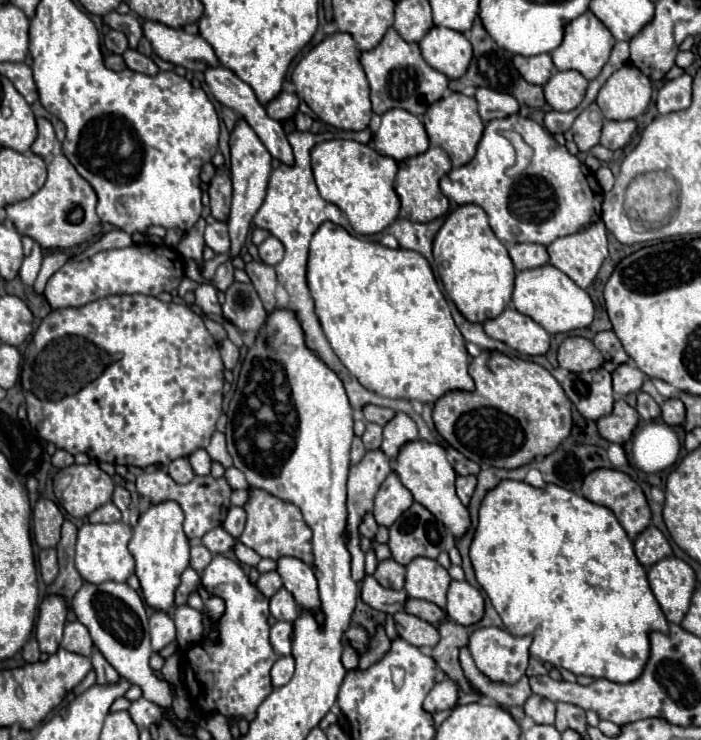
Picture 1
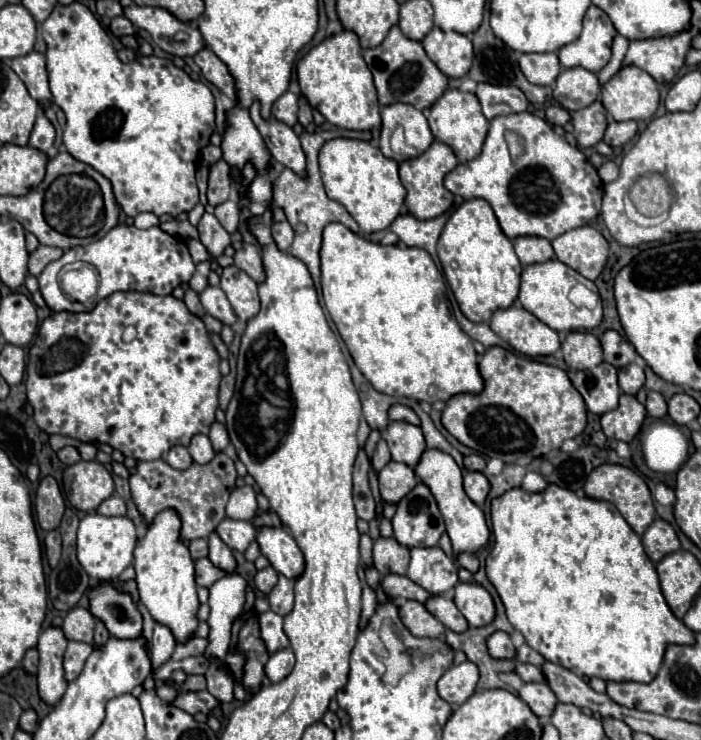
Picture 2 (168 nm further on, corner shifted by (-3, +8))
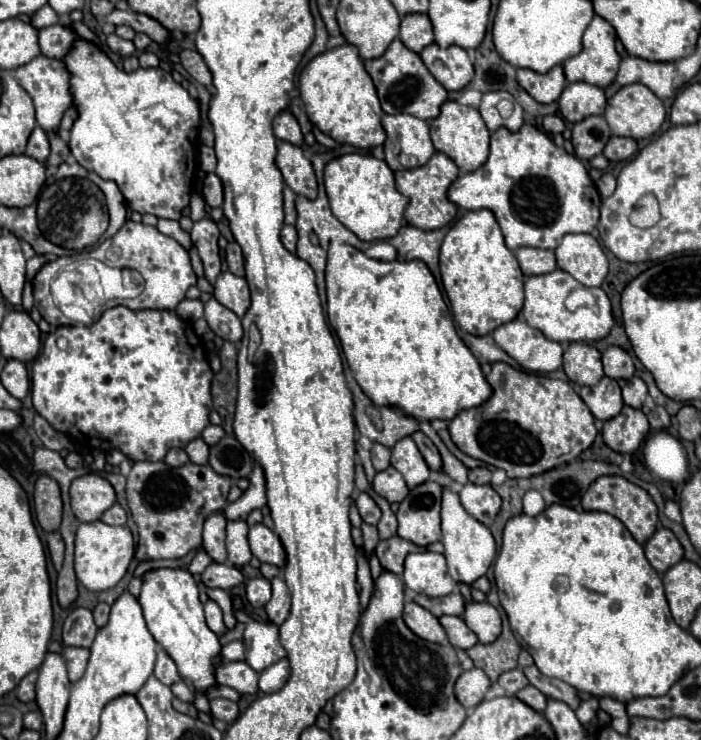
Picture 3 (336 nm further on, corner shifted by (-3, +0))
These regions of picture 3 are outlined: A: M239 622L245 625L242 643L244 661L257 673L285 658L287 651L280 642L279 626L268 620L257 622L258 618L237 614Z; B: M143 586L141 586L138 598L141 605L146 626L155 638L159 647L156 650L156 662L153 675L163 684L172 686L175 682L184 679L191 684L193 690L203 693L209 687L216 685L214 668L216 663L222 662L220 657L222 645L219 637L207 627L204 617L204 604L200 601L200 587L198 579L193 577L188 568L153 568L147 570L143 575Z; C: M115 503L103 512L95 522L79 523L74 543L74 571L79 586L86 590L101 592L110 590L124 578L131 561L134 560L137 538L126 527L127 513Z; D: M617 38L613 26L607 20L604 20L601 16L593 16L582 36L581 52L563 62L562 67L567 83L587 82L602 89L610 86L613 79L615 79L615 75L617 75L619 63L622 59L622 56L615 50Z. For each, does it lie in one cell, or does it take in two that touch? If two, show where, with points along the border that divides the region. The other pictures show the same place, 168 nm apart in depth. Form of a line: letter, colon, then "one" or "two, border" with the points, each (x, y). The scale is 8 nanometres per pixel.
A: one
B: two, border (159, 647), (172, 659), (182, 678)
C: two, border (99, 519), (111, 525), (125, 526)
D: one

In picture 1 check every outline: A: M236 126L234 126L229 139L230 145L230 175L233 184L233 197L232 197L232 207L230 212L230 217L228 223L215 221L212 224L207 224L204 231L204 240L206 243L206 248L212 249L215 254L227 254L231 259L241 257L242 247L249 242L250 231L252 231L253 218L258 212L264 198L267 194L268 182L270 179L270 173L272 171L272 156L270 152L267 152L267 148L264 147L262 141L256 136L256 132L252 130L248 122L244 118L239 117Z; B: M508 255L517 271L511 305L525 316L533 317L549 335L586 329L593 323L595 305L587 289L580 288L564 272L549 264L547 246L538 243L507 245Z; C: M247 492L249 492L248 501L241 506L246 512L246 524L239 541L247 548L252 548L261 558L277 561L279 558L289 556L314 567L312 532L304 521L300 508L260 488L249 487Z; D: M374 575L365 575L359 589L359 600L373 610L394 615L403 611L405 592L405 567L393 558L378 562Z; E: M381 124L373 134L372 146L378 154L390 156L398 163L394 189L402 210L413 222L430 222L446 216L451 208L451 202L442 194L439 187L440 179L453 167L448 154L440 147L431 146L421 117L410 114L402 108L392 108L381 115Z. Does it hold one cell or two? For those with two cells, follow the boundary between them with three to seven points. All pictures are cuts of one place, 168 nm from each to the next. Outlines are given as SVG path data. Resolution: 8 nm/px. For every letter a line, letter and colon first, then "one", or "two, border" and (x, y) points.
A: two, border (227, 223), (229, 238), (228, 252)
B: two, border (548, 264), (532, 267), (517, 271)
C: one
D: two, border (374, 575), (373, 577), (384, 587), (404, 591)
E: two, border (430, 144), (421, 153), (406, 157), (399, 163)

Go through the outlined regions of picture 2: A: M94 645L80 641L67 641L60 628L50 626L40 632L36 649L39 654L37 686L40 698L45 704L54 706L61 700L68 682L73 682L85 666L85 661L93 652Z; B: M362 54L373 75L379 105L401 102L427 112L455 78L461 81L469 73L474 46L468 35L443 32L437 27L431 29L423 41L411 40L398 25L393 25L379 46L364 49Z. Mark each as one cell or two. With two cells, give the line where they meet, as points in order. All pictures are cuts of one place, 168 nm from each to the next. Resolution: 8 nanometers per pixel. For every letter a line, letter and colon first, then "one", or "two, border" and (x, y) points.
A: two, border (68, 641), (62, 660), (63, 675), (68, 681)
B: two, border (422, 41), (421, 44), (426, 55), (452, 80)

